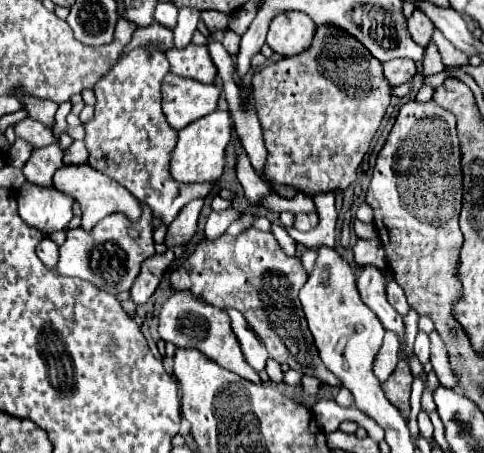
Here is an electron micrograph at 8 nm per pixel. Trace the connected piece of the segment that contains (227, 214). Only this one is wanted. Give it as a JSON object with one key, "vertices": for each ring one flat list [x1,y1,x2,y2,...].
{"vertices":[[225,209,225,211,213,211,207,219,207,225,205,225,205,235,207,237,219,237,227,231,227,227,239,219,241,213,237,209]]}

